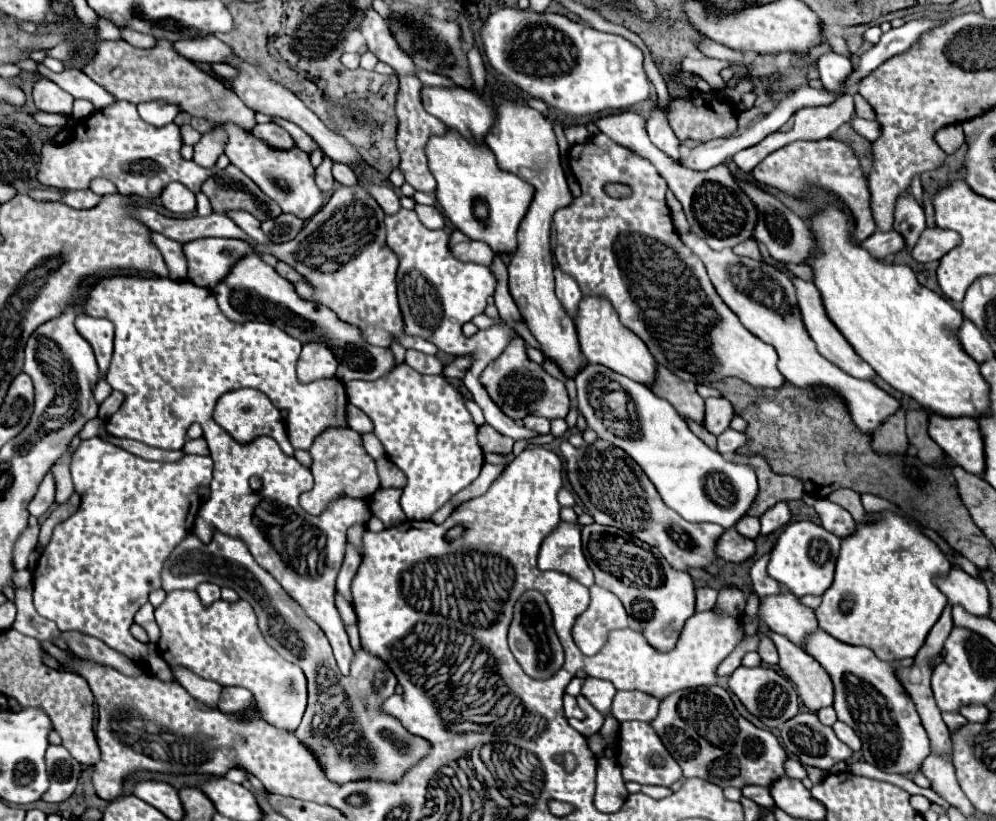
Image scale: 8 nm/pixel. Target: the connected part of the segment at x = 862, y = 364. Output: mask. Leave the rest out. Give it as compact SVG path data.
M791 278L793 286L795 286L795 294L797 294L797 304L799 304L799 312L801 312L801 318L803 318L803 324L811 336L811 340L815 342L817 350L829 358L833 364L837 364L841 370L847 370L851 376L855 378L861 378L861 380L869 380L875 376L875 370L869 368L869 364L851 348L851 344L847 344L847 340L843 338L843 334L835 328L835 324L831 324L831 320L827 318L825 314L825 308L823 308L823 302L821 302L821 296L819 296L819 290L815 288L813 282L807 282L807 280L801 280L801 278Z

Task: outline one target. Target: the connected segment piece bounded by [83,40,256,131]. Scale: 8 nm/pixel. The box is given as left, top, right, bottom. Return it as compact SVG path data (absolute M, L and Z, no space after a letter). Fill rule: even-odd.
M125 40L101 42L99 56L95 56L91 64L85 64L83 72L103 86L115 100L127 100L131 104L163 100L179 106L181 112L207 118L209 122L213 120L215 124L231 122L248 131L256 125L255 112L247 108L239 96L203 74L191 60L183 58L169 40L157 40L157 46L153 48L135 48Z

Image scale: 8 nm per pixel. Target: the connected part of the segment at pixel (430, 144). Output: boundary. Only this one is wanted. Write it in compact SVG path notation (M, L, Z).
M447 128L443 136L431 136L425 146L429 170L437 180L437 202L455 228L473 240L483 240L495 254L515 252L517 226L523 220L531 200L533 188L511 172L499 170L491 148L469 142L455 128Z

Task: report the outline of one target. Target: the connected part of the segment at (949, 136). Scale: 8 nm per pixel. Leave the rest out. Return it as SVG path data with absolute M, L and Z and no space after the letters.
M951 124L939 129L935 134L935 141L945 154L953 154L965 142L962 124Z

